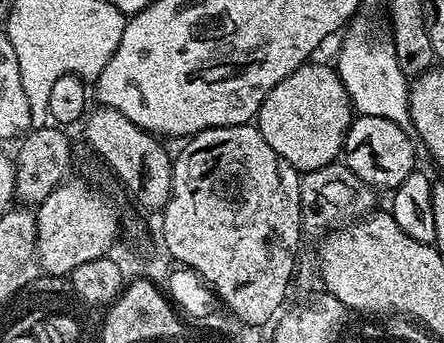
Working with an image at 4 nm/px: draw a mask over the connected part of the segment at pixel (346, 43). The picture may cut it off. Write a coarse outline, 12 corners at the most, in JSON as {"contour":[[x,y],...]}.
{"contour":[[354,18],[335,70],[357,115],[408,128],[395,45]]}

